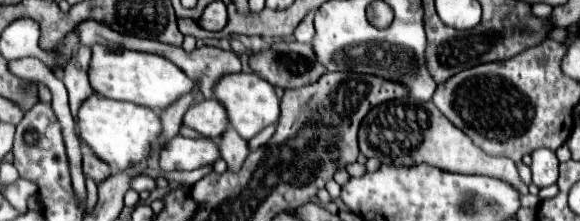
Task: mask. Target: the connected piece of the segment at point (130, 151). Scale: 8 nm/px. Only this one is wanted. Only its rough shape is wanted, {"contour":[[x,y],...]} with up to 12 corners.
{"contour":[[102,95],[80,137],[116,171],[168,145],[156,111]]}

